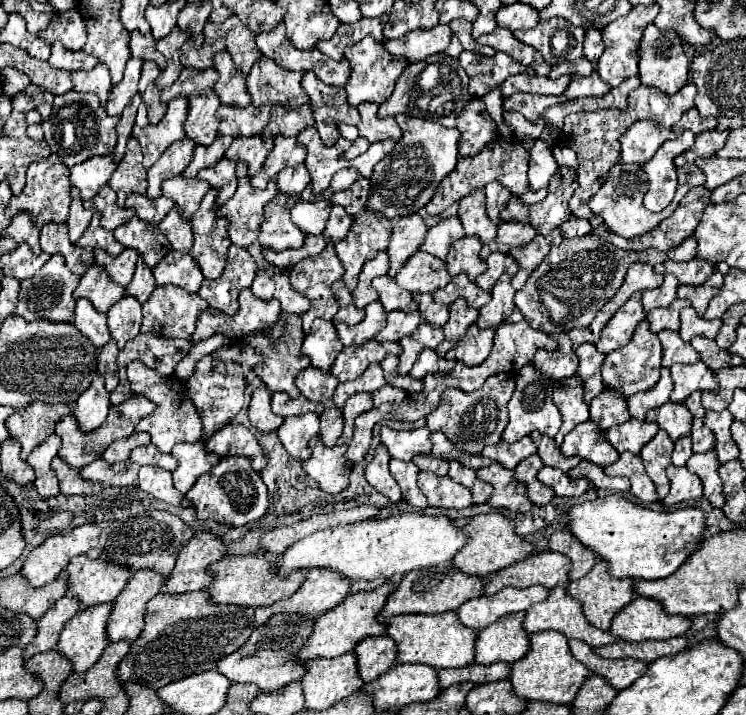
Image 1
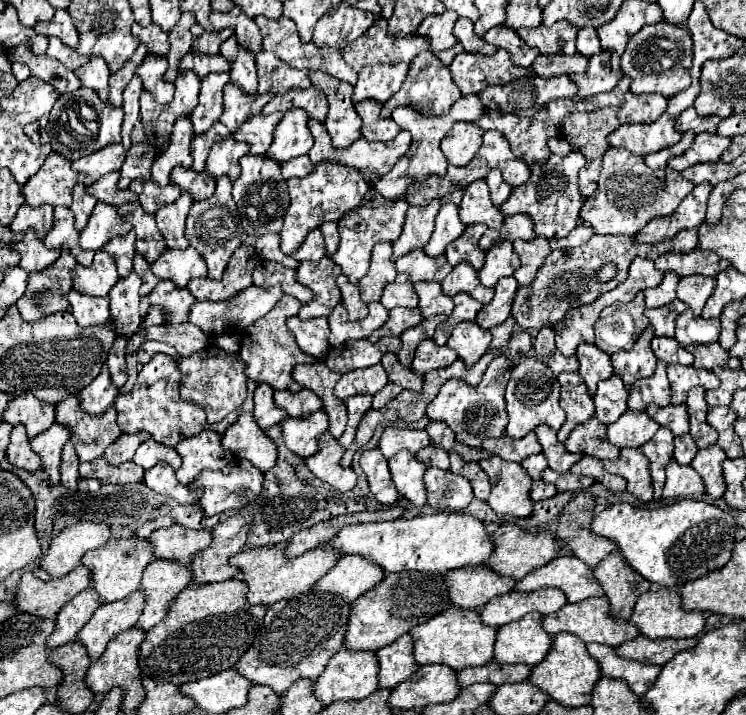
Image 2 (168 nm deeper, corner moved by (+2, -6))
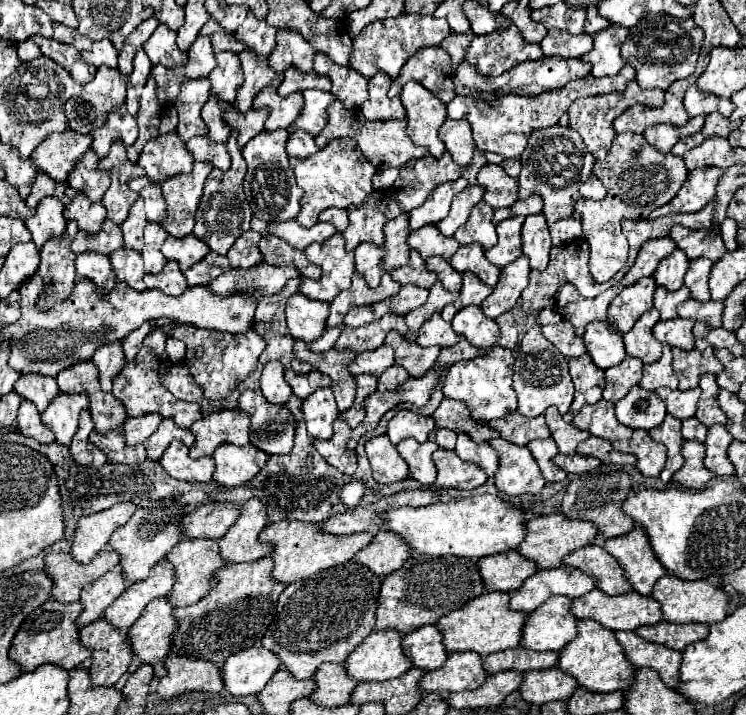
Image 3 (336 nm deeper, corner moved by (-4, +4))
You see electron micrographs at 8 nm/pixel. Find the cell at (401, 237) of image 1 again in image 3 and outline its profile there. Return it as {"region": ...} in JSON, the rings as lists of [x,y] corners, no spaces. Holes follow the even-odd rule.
{"region":[[[464,176],[456,182],[444,182],[436,186],[422,206],[410,210],[410,230],[422,228],[426,224],[438,224],[442,218],[446,218],[452,198],[466,186],[470,186],[470,182]]]}

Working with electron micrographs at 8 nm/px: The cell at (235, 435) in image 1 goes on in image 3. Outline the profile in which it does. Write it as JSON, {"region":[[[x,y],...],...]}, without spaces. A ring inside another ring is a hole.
{"region":[[[244,390],[238,408],[250,416],[250,444],[266,454],[290,452],[296,420],[288,406],[266,402],[260,390]]]}

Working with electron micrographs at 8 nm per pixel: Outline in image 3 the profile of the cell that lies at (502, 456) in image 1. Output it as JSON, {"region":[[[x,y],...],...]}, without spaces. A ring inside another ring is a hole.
{"region":[[[510,412],[504,418],[490,420],[488,424],[490,424],[490,428],[498,430],[504,440],[508,440],[512,444],[518,444],[518,446],[526,446],[530,440],[550,436],[550,430],[544,422],[544,416],[526,418],[518,412]]]}

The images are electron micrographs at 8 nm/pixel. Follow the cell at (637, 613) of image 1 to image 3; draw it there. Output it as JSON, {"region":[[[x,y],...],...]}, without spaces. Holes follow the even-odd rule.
{"region":[[[662,576],[654,586],[652,598],[656,598],[662,604],[662,614],[664,614],[664,620],[668,620],[668,622],[714,624],[714,622],[722,622],[728,616],[730,596],[724,592],[722,586],[714,586],[706,580],[686,582],[686,580],[676,578],[676,576]]]}

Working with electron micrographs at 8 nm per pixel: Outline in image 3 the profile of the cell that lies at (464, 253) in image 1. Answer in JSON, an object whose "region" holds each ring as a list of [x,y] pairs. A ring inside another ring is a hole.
{"region":[[[480,202],[480,204],[472,210],[470,218],[466,220],[466,224],[462,224],[462,226],[456,230],[454,238],[456,238],[462,246],[464,246],[464,244],[474,244],[474,242],[478,242],[478,244],[482,244],[482,246],[488,250],[490,246],[496,244],[496,226],[492,224],[492,214],[494,214],[494,210],[492,210],[486,202]]]}

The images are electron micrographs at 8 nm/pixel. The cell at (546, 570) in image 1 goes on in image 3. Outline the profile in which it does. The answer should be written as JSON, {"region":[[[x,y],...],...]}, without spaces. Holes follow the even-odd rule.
{"region":[[[592,544],[592,546],[580,548],[570,556],[566,556],[564,564],[590,572],[598,580],[598,588],[610,596],[632,592],[632,586],[624,576],[624,568],[602,546]]]}

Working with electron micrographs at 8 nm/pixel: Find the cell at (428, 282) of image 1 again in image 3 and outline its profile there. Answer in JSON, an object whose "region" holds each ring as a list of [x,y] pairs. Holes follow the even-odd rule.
{"region":[[[426,224],[418,230],[412,230],[408,236],[408,244],[412,250],[420,252],[422,258],[442,256],[450,260],[450,256],[458,250],[458,242],[450,236],[442,236],[442,232],[434,224]]]}

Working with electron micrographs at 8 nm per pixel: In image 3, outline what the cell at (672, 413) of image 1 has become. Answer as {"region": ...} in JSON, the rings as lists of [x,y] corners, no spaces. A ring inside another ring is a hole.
{"region":[[[692,388],[692,390],[668,390],[662,396],[668,412],[672,416],[676,416],[678,420],[686,420],[686,418],[694,416],[698,398],[700,398],[700,388]]]}

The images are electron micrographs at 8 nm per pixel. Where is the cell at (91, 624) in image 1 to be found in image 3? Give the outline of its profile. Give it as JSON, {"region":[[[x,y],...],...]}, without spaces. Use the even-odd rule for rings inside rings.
{"region":[[[162,560],[150,570],[150,576],[146,580],[126,588],[124,594],[118,596],[114,604],[110,604],[110,608],[106,608],[104,618],[110,620],[110,624],[114,624],[116,628],[128,630],[138,620],[142,610],[154,598],[166,596],[172,590],[172,586],[174,586],[174,566]]]}

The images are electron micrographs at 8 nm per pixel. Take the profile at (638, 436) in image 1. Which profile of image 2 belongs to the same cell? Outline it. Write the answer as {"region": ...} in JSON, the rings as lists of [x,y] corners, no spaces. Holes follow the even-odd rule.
{"region":[[[624,412],[620,420],[616,420],[614,424],[608,426],[608,440],[618,448],[640,448],[642,444],[652,440],[652,436],[658,432],[658,428],[660,426],[652,418],[648,418],[646,412]]]}

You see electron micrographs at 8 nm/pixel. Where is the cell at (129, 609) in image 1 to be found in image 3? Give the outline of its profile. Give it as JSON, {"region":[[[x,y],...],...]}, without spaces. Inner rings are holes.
{"region":[[[184,538],[176,544],[176,548],[170,550],[170,554],[164,560],[170,560],[176,568],[176,584],[174,584],[174,590],[168,594],[168,600],[176,608],[202,600],[216,582],[214,572],[226,564],[226,560],[220,554],[218,540],[208,540],[208,538]]]}

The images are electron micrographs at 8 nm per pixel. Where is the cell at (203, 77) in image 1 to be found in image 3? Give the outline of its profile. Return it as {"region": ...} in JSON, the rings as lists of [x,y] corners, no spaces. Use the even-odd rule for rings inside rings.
{"region":[[[214,20],[206,22],[202,26],[202,36],[210,36],[212,44],[214,44],[214,52],[222,52],[222,50],[230,50],[240,54],[244,50],[244,44],[240,40],[234,40],[234,34],[228,34],[226,30],[222,30],[222,26],[218,26]]]}

